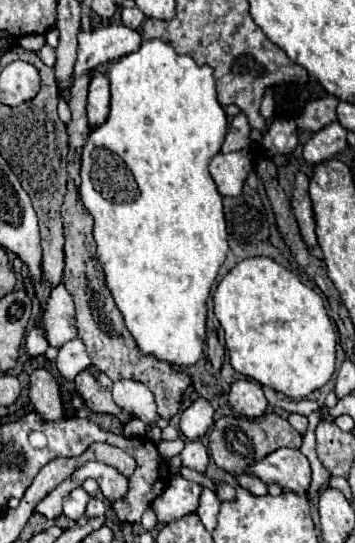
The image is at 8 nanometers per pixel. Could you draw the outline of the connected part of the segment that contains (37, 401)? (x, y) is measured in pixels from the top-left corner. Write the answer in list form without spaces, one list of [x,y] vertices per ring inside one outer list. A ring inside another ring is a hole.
[[[35,370],[29,382],[29,400],[33,402],[35,410],[45,420],[61,420],[65,418],[65,408],[59,398],[59,386],[55,378],[47,370]]]

